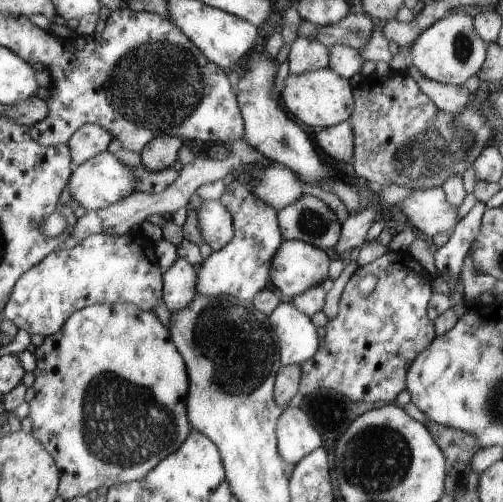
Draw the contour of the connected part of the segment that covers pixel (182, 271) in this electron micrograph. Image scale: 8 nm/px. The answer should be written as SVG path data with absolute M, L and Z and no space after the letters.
M177 257L176 261L163 274L163 302L168 310L180 311L196 295L197 271L187 260Z

